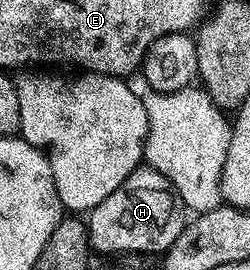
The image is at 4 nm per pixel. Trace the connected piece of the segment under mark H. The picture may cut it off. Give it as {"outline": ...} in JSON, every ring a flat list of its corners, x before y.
{"outline":[[141,167,86,217,88,243,100,253,163,254,186,224,186,210,176,188,158,171]]}

